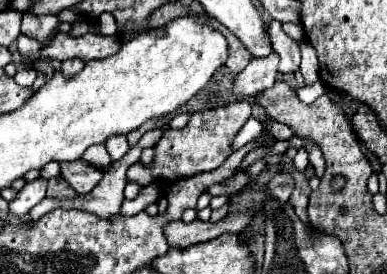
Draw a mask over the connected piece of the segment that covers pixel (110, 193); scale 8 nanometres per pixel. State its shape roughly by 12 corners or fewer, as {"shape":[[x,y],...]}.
{"shape":[[164,132],[145,133],[111,164],[93,192],[67,200],[43,198],[29,210],[39,220],[53,208],[119,214],[127,170]]}

